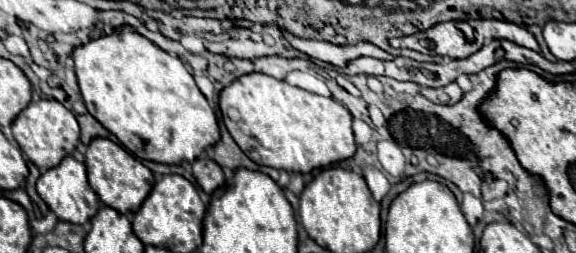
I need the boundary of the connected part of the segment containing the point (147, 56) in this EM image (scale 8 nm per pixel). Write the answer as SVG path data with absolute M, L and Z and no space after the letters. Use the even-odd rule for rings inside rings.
M122 28L110 36L100 36L80 46L72 54L74 70L88 112L110 130L118 142L136 158L160 164L194 162L206 148L218 142L218 120L204 94L198 90L190 70L178 56L170 56L132 28Z

